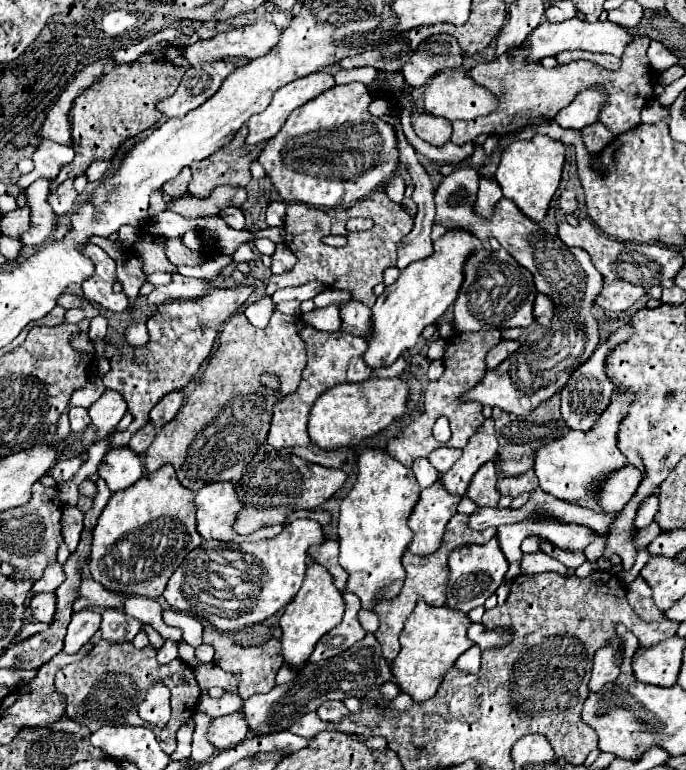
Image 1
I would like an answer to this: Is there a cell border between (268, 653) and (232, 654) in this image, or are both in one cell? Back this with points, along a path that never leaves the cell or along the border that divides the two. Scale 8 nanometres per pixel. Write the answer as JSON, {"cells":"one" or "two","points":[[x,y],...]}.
{"cells":"one","points":[[250,662]]}

